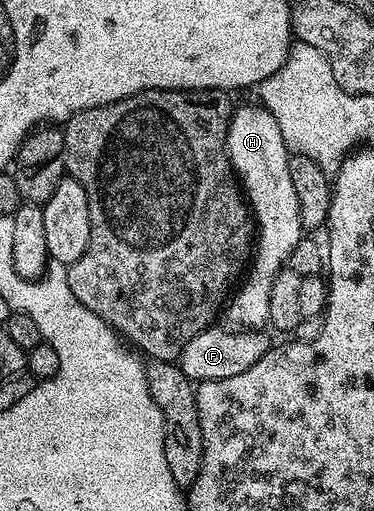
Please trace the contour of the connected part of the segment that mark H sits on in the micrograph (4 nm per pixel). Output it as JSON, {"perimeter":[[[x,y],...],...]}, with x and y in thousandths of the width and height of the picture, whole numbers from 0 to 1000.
{"perimeter":[[[679,204],[650,205],[642,213],[636,207],[620,219],[607,250],[607,307],[644,356],[687,442],[687,485],[676,495],[671,552],[660,566],[631,564],[602,599],[602,620],[607,613],[610,624],[620,628],[615,634],[639,648],[693,648],[717,634],[719,562],[730,562],[730,546],[775,513],[778,493],[816,460],[794,374],[773,342],[773,294],[762,272],[751,272],[751,249],[741,249],[741,233],[730,233],[730,225],[719,225],[701,204]]]}

